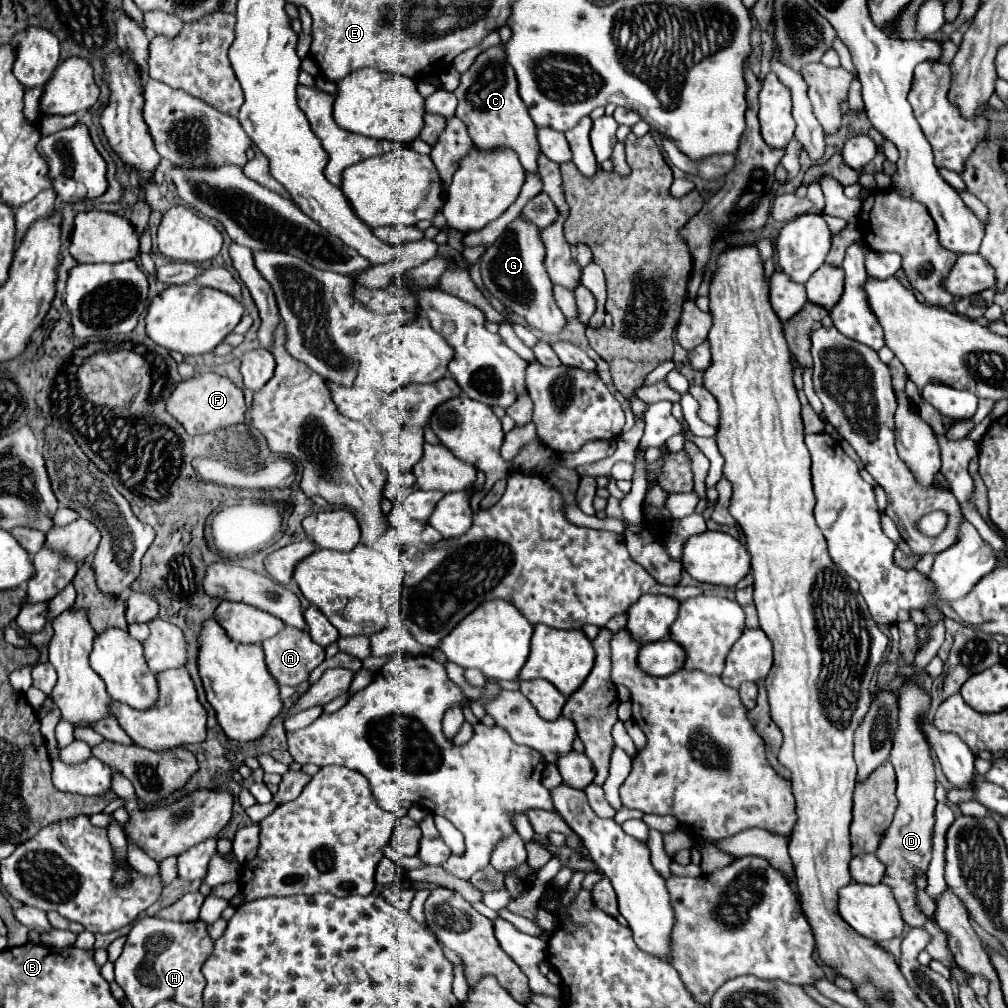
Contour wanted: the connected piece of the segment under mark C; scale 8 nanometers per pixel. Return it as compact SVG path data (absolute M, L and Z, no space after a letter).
M503 46L489 48L475 60L475 64L461 76L461 86L455 90L455 96L459 100L455 116L467 124L473 144L479 150L511 148L517 152L527 174L539 172L537 158L541 150L537 144L537 128L517 92L517 78L513 68L505 62Z

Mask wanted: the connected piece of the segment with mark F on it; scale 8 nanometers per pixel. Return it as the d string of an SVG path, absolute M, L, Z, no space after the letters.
M213 372L205 374L195 374L187 380L181 380L177 388L171 392L167 400L167 412L191 434L205 434L219 430L223 426L233 426L245 420L245 400L243 400L243 390L237 388L229 378L223 378Z

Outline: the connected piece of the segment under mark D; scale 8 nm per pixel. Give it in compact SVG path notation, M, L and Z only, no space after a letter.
M907 684L899 690L899 730L893 740L891 750L891 764L895 766L897 774L897 798L899 808L895 812L893 824L889 826L877 856L885 864L885 876L883 884L887 884L903 912L903 920L911 926L923 926L927 922L927 916L919 910L917 902L917 884L915 876L925 874L929 868L931 852L933 852L933 812L937 806L935 800L935 766L931 758L929 742L925 740L925 734L919 728L919 718L925 716L929 710L929 694L923 692L919 684Z

